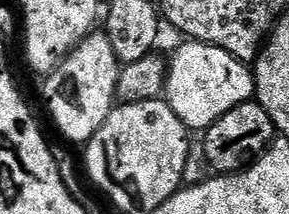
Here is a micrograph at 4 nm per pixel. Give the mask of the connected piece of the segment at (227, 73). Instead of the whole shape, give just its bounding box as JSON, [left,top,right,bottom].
[164,40,255,132]

